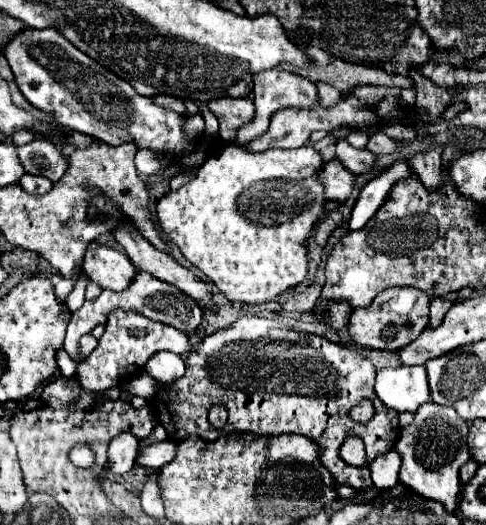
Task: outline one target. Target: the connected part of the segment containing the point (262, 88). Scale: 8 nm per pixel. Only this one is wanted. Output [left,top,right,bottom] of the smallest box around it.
[237,70,319,144]

